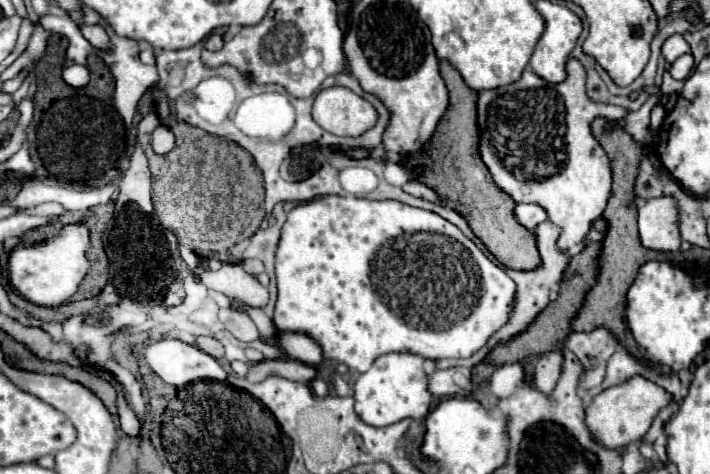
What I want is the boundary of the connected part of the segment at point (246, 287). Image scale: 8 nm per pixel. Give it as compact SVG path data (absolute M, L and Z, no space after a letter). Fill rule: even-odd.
M181 247L181 257L187 263L191 275L195 275L197 281L207 285L209 289L219 291L245 307L263 309L267 305L269 301L267 289L253 275L245 273L239 265L223 263L221 269L211 271L207 265L201 263L201 259L193 251L185 247Z

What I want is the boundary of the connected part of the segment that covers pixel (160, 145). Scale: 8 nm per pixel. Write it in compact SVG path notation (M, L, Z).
M163 125L157 127L153 131L153 151L159 153L159 155L163 155L163 153L169 153L173 147L175 147L173 133L167 127L163 127Z

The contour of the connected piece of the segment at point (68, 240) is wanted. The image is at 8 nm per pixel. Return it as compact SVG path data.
M85 219L75 225L65 225L59 235L15 247L9 253L7 261L7 279L9 285L17 295L23 299L43 305L43 307L59 307L65 301L69 301L71 295L75 295L79 283L85 279L89 273L89 259L87 259L87 249L91 247L91 223Z

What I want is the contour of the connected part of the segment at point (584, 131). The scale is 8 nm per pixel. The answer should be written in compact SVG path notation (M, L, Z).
M577 59L567 61L567 79L549 85L527 67L519 81L489 91L479 91L477 97L477 127L479 127L479 155L487 165L493 181L515 203L535 203L543 207L549 221L561 229L557 247L567 251L579 245L589 233L595 219L605 211L611 195L611 167L603 147L591 135L591 121L611 111L609 105L595 103L585 93L585 69Z

